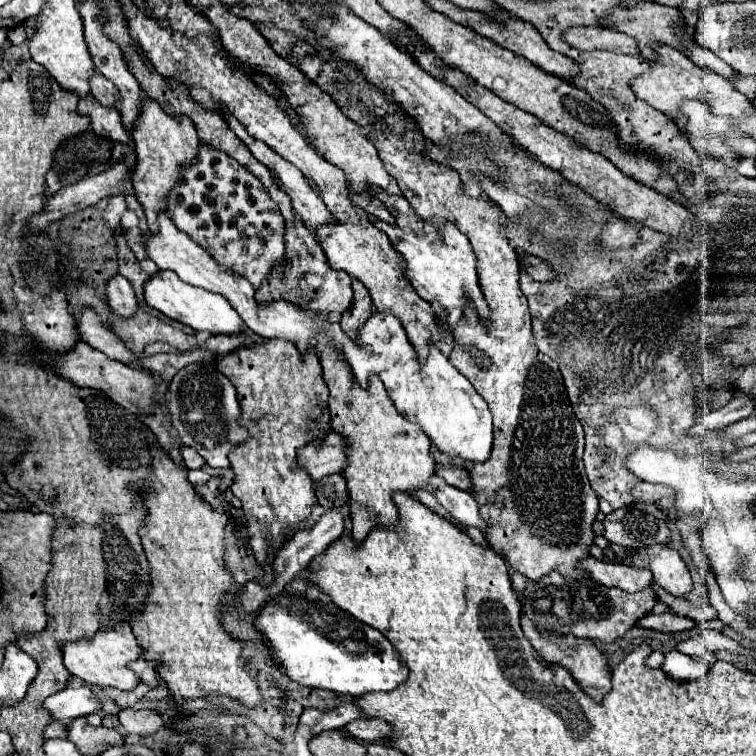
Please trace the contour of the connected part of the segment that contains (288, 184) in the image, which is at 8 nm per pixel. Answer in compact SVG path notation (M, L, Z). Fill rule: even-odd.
M225 113L225 119L227 119L227 123L229 123L229 127L231 127L231 131L249 147L249 151L253 153L253 157L257 159L257 161L261 161L261 163L265 163L267 167L269 167L269 171L273 173L273 177L275 177L275 181L279 183L279 187L291 197L291 203L293 203L293 209L295 209L295 213L297 215L301 215L301 219L305 221L305 225L307 225L307 229L311 231L311 233L315 233L317 231L317 227L319 225L325 225L325 223L331 223L333 219L331 219L331 213L327 211L327 207L323 205L323 201L317 197L317 193L309 187L309 183L307 183L307 179L303 177L303 173L295 167L295 165L291 165L291 163L287 163L285 159L281 159L281 157L277 157L277 153L273 151L273 149L269 149L265 143L261 143L261 141L257 141L257 139L253 139L247 131L245 131L245 127L241 127L241 123L237 123L237 119L233 119L233 115L229 115L229 113Z

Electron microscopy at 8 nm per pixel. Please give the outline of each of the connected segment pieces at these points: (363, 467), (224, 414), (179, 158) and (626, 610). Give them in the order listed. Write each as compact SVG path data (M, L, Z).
M317 333L317 347L321 353L323 379L329 387L329 413L331 429L349 439L349 463L343 471L347 489L351 495L351 517L353 517L353 539L363 541L373 527L393 525L397 521L397 507L391 499L393 491L411 493L427 485L433 475L435 461L431 457L431 441L417 427L403 419L393 407L381 379L373 375L369 387L361 387L345 363L345 355L335 351L333 343L325 339L325 333Z
M191 363L183 367L167 387L167 407L183 445L193 447L211 467L229 467L227 453L247 439L247 431L239 423L241 409L235 387L215 363Z
M145 99L141 117L133 129L137 171L133 171L133 189L143 205L147 223L151 231L157 231L157 211L167 211L167 197L179 183L183 167L191 165L195 153L199 151L199 137L189 117L167 115L153 99Z
M555 571L539 581L527 581L525 589L519 593L519 601L521 613L535 623L541 635L575 635L601 643L615 643L621 639L623 633L657 603L651 587L637 593L625 593L621 589L607 589L589 577L569 581Z

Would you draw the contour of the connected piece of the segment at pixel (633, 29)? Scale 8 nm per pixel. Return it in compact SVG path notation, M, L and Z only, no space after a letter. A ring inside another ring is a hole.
M643 1L643 3L635 3L633 7L615 7L613 13L609 13L609 17L605 17L603 25L609 27L609 29L615 29L615 31L619 29L621 33L633 37L639 45L639 53L645 59L655 59L653 43L663 43L663 45L681 49L679 35L673 29L675 21L681 21L681 13L675 7L665 7L665 5L659 5L659 3L653 3L653 1Z

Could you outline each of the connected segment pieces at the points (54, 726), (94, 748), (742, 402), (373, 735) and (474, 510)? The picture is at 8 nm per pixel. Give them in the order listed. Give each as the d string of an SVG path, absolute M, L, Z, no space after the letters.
M51 721L49 727L45 727L43 731L45 739L53 739L53 737L67 737L67 731L65 731L65 725L59 723L59 721Z
M85 717L71 721L67 727L69 727L69 741L73 741L83 755L101 755L107 747L123 743L119 731L107 729L103 725L93 727L87 723Z
M735 395L725 407L703 415L701 423L713 431L713 429L723 429L735 421L741 421L745 417L749 417L751 413L755 413L755 401L747 395Z
M355 719L351 723L345 725L345 731L355 737L355 739L363 739L363 741L387 741L391 733L391 727L387 727L383 721L373 721L373 719Z
M443 485L443 487L435 487L435 497L457 523L465 527L473 525L485 529L485 521L479 515L479 505L469 491L457 489L453 485Z

